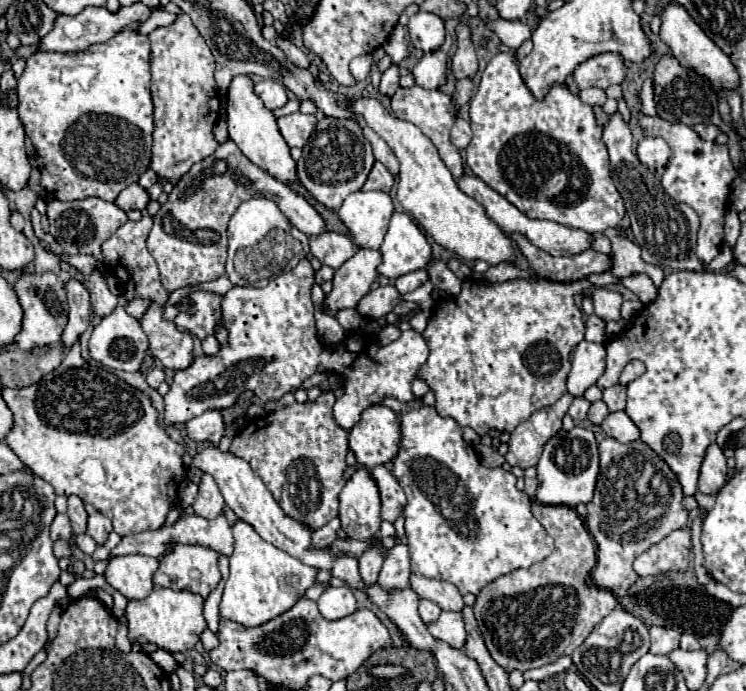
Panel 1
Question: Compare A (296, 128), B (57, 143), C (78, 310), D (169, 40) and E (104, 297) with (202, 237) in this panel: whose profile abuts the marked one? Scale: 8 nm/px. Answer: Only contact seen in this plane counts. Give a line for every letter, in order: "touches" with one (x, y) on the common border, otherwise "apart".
A: apart
B: apart
C: apart
D: touches (196, 162)
E: apart

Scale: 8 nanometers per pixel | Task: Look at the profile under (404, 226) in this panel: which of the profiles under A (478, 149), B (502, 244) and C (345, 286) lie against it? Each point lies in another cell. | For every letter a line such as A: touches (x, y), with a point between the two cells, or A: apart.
A: apart
B: touches (416, 222)
C: touches (379, 262)

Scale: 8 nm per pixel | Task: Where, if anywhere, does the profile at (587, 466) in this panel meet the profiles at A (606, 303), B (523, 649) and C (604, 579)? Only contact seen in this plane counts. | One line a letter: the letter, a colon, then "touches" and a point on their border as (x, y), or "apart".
A: apart
B: touches (553, 504)
C: touches (598, 474)

